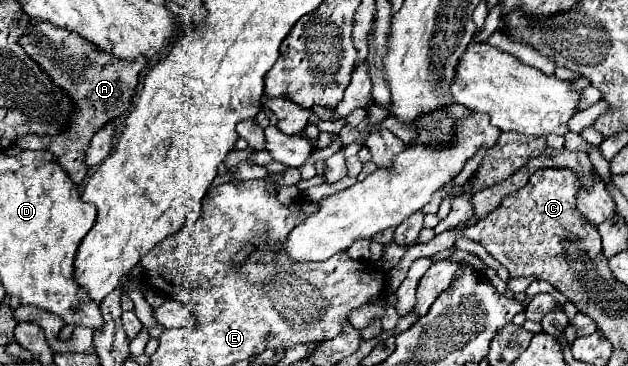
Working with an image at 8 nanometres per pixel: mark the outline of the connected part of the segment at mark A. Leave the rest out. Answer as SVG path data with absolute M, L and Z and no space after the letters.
M32 23L32 29L26 37L22 37L20 43L30 57L34 57L36 63L50 75L50 79L66 89L74 101L78 101L78 113L74 115L74 121L70 129L58 137L38 137L38 135L26 135L18 137L16 145L20 149L36 149L36 151L50 151L56 155L56 161L60 167L68 173L68 177L80 185L84 175L88 173L88 167L84 165L84 151L88 149L88 143L96 129L100 125L104 127L114 117L120 117L128 107L130 99L134 95L138 73L144 67L144 59L138 59L134 63L126 63L120 59L114 59L110 53L98 53L90 43L82 41L76 33L68 33L66 29L54 29L54 25L48 23Z

